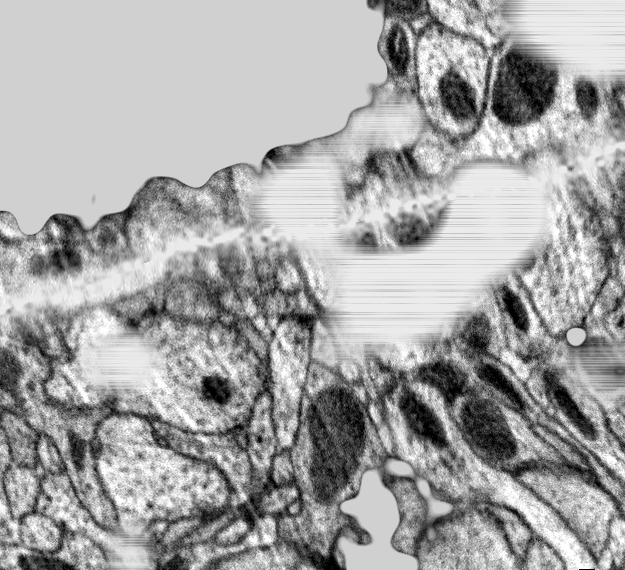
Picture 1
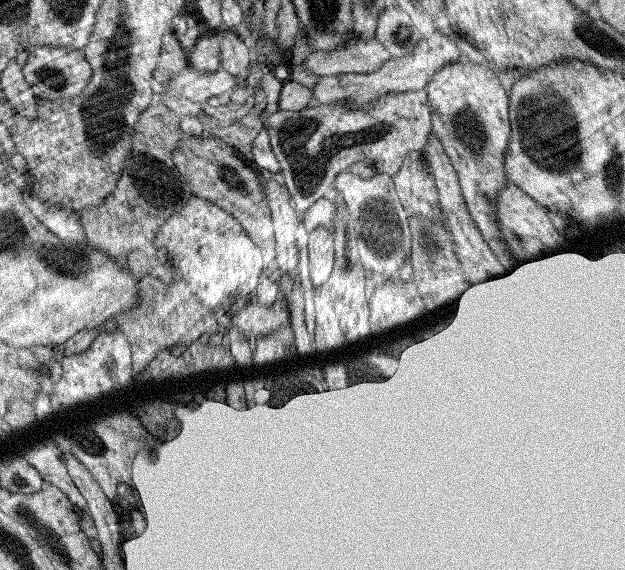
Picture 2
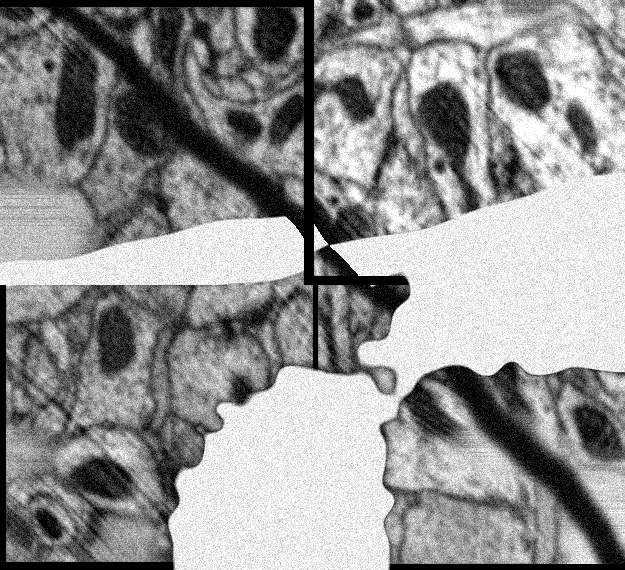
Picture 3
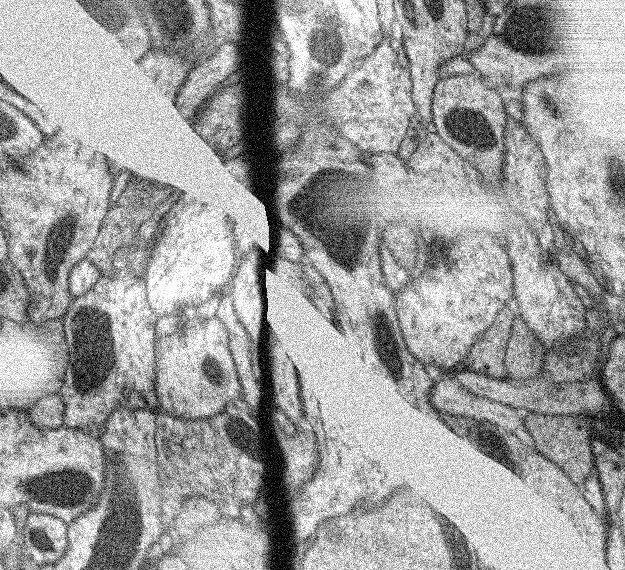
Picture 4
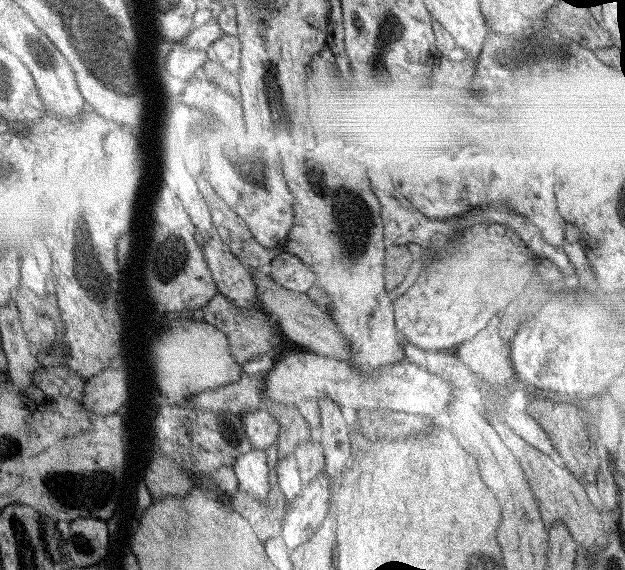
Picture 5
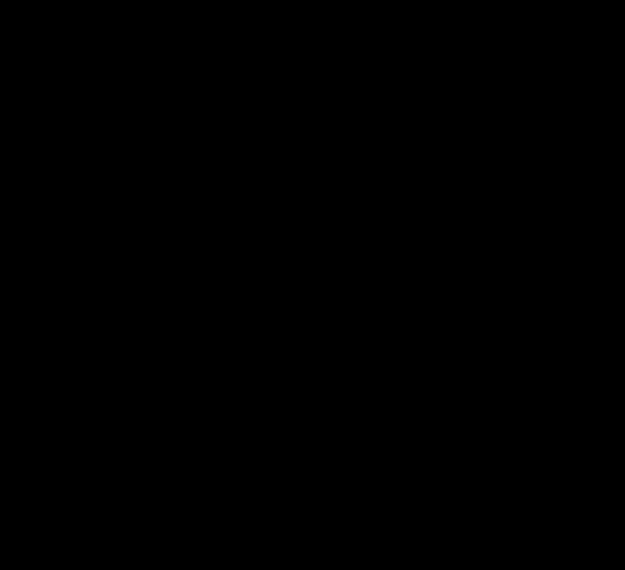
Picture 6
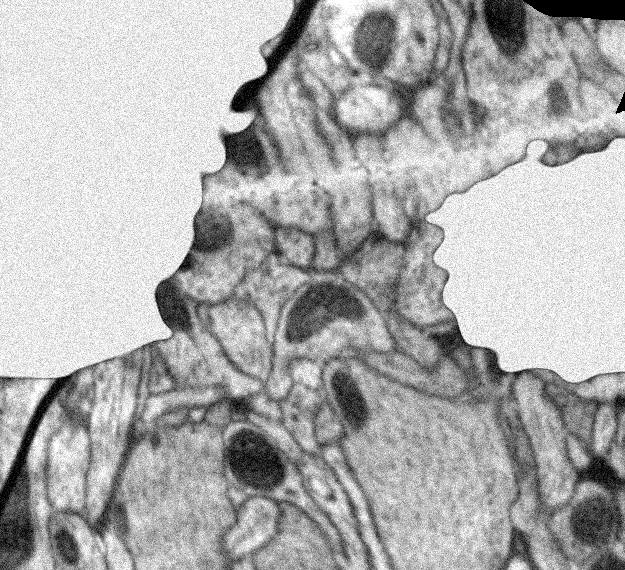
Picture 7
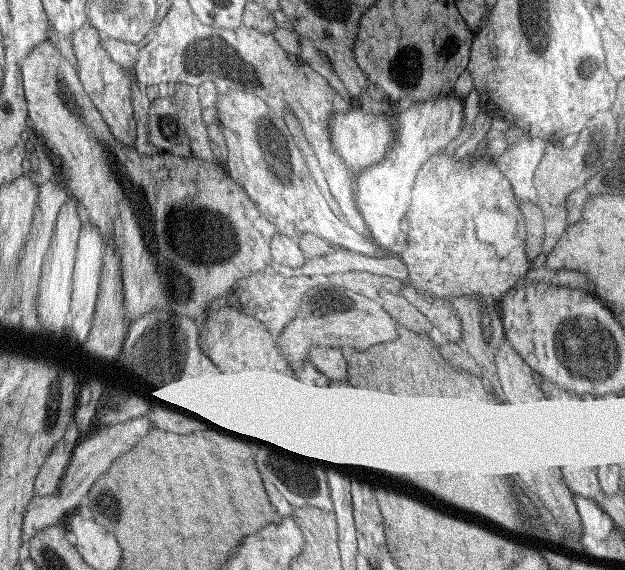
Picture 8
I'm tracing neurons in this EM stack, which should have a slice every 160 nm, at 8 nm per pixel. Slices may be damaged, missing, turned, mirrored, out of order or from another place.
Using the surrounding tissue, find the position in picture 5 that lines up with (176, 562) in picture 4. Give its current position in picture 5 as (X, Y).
(147, 551)

